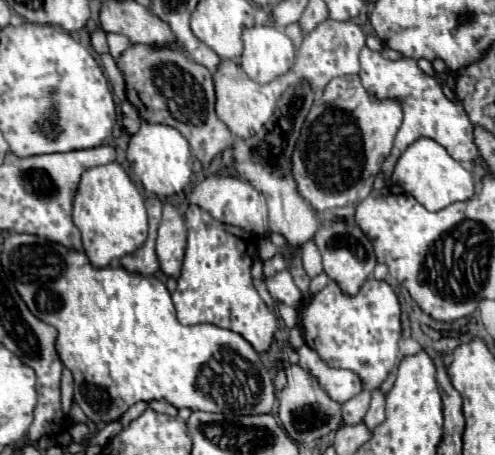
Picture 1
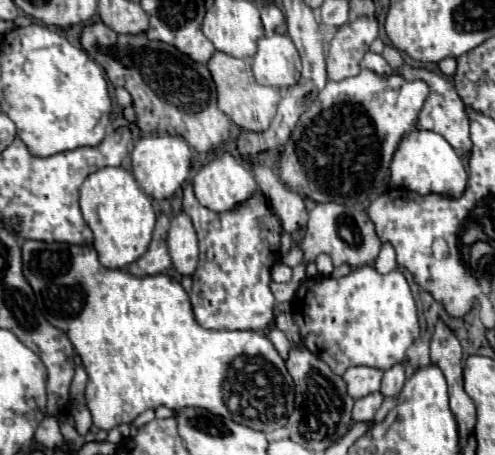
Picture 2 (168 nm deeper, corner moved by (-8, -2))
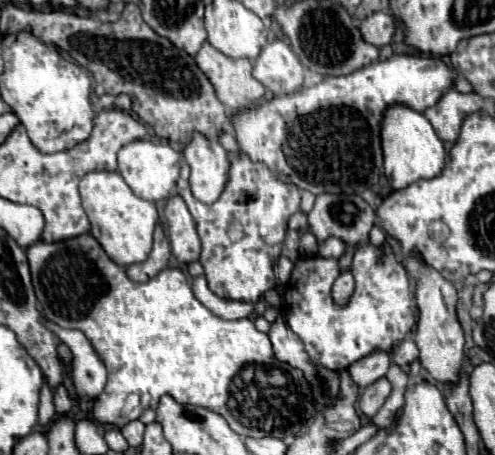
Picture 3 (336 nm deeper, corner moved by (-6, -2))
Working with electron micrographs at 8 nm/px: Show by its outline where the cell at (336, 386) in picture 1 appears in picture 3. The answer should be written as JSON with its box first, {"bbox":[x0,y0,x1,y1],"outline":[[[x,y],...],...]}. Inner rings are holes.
{"bbox":[348,350,390,388],"outline":[[[374,350],[370,352],[366,358],[360,358],[358,362],[354,362],[348,372],[352,376],[352,380],[360,386],[366,388],[370,384],[374,384],[378,378],[386,376],[386,370],[390,366],[390,356],[384,350]]]}

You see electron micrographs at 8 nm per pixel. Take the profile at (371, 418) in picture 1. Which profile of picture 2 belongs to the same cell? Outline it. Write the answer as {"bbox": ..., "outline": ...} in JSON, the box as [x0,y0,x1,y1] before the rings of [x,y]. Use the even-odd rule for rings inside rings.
{"bbox":[380,364,406,398],"outline":[[[402,364],[392,366],[392,368],[386,370],[384,376],[382,376],[380,394],[382,394],[384,398],[392,398],[392,396],[400,394],[400,390],[402,390],[402,386],[404,386],[404,380],[406,380],[406,378],[404,378],[404,366],[402,366]]]}

